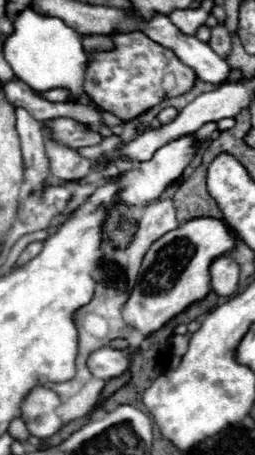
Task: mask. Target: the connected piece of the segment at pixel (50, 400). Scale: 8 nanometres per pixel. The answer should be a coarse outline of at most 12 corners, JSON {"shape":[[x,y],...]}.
{"shape":[[43,386],[25,398],[21,418],[35,438],[61,426],[59,396]]}

